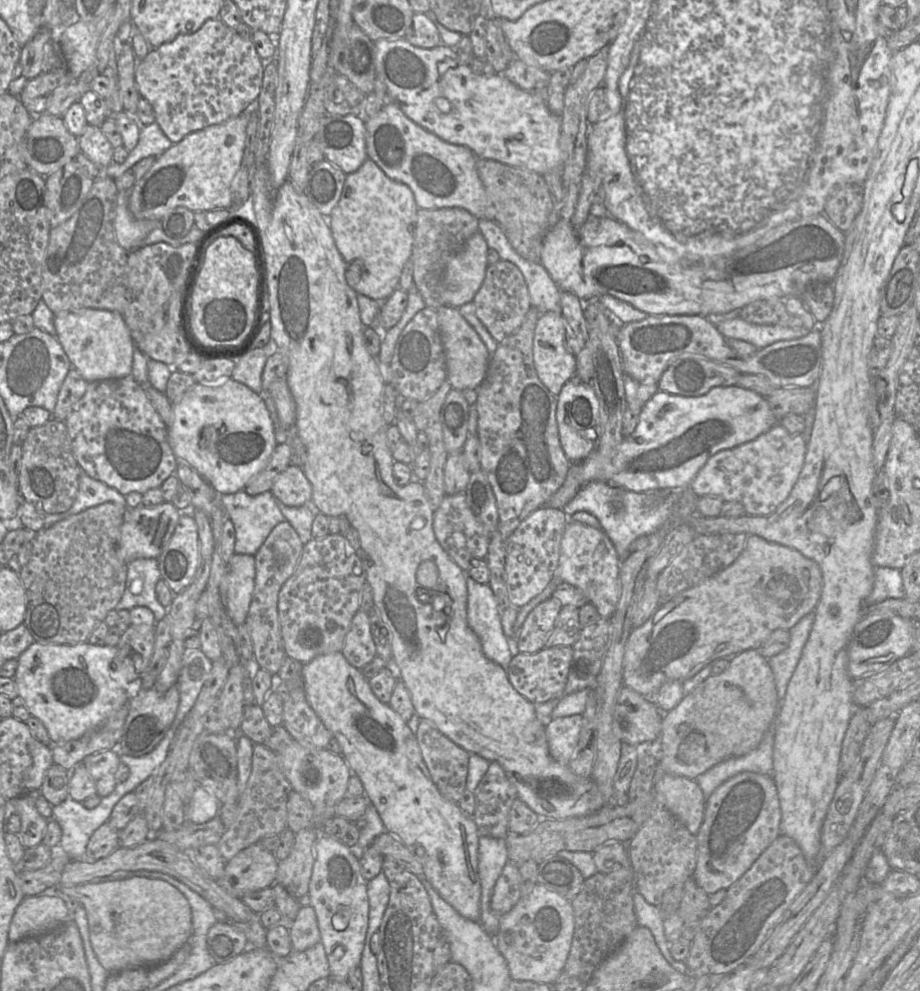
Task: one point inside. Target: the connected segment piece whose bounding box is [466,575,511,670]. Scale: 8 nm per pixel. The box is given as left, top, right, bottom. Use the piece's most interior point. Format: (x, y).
(483, 611)

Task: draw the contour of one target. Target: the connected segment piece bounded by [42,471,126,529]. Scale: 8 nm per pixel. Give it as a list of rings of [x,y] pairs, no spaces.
[[[82,471],[79,480],[78,493],[72,506],[63,513],[46,514],[44,527],[42,529],[49,528],[53,524],[64,520],[71,515],[78,514],[86,509],[106,502],[126,506],[125,496],[123,494],[105,483],[91,478]]]

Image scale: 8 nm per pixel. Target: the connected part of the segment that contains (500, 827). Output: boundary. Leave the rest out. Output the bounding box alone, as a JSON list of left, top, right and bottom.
[473,762,517,839]

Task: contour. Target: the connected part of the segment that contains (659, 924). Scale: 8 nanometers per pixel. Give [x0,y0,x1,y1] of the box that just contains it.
[633,891,687,973]

